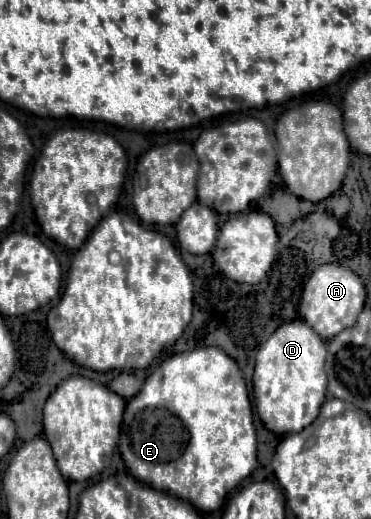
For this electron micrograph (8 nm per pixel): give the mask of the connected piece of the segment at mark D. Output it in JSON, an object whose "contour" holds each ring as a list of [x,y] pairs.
{"contour":[[[295,319],[289,323],[283,323],[257,351],[255,357],[255,373],[253,373],[253,395],[255,395],[255,407],[257,413],[265,425],[265,429],[273,431],[275,435],[287,435],[287,433],[299,433],[307,425],[315,421],[319,415],[319,409],[327,395],[327,377],[323,371],[325,365],[325,341],[303,321]]]}

